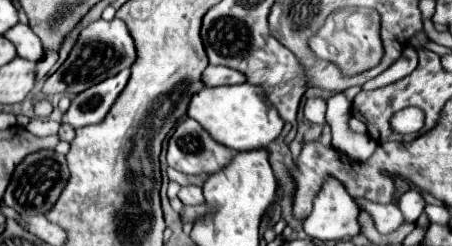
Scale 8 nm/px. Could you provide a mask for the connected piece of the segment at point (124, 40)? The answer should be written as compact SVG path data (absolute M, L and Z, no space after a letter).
M118 17L112 21L98 19L98 21L90 23L86 29L82 29L68 59L60 65L60 69L54 75L50 75L46 79L42 91L46 97L60 95L60 93L76 95L112 75L116 75L118 71L132 67L134 59L136 59L136 45L134 45L134 39L130 37L126 23L122 23L122 19L118 19Z

